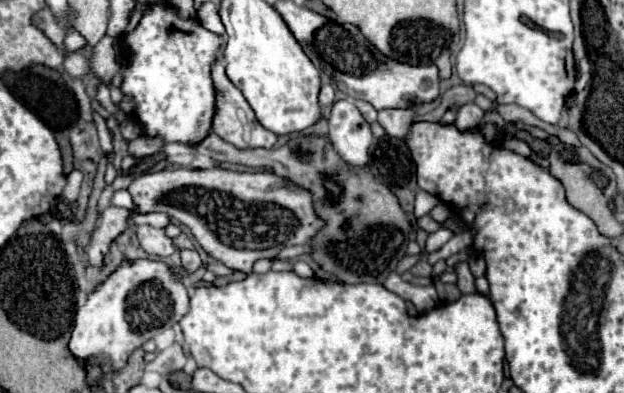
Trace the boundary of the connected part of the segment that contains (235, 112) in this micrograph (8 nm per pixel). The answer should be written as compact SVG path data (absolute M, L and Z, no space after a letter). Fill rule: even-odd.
M221 56L217 58L217 64L213 64L213 86L217 88L217 112L213 112L213 132L237 148L257 148L257 146L271 148L275 144L277 136L273 132L265 130L257 122L257 118L255 118L251 106L247 104L247 100L243 98L243 94L227 78Z

